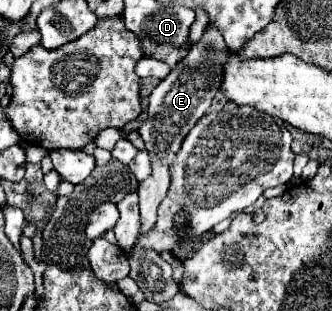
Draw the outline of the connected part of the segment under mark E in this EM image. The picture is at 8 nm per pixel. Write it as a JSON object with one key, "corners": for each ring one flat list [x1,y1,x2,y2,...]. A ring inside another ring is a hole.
{"corners":[[208,25,202,41,192,45,190,53,182,61,178,61,178,65,172,69,172,73,164,81,160,81,160,85,154,87,154,91,150,95,148,119,138,129,138,133,146,141,146,149,152,155,152,175,148,179,144,179,138,187,140,215,142,215,140,229,152,229,156,223,156,209,158,209,160,201,166,197,166,191,170,185,168,165,174,161,174,155,180,149,180,143,184,141,186,133,206,113,212,97,218,91,218,83,222,77,222,63,226,63,226,49,228,47,226,47,220,31,214,31,214,27]]}

